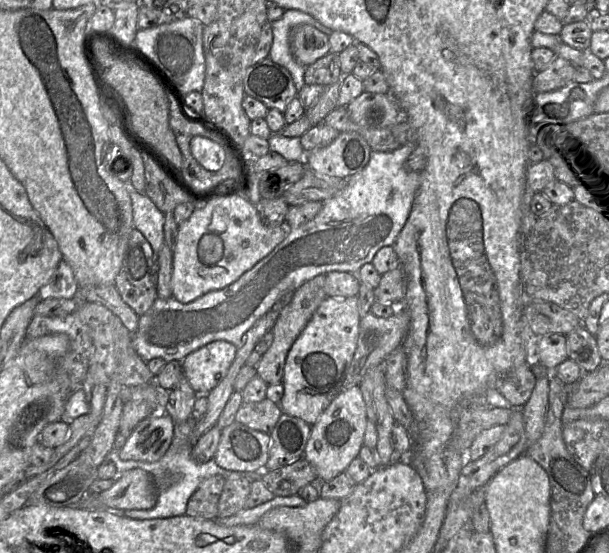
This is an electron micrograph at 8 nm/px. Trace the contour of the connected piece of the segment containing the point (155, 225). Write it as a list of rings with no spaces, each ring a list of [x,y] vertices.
[[[131,190],[133,222],[151,244],[155,253],[159,253],[166,244],[164,238],[165,214],[145,195]]]

